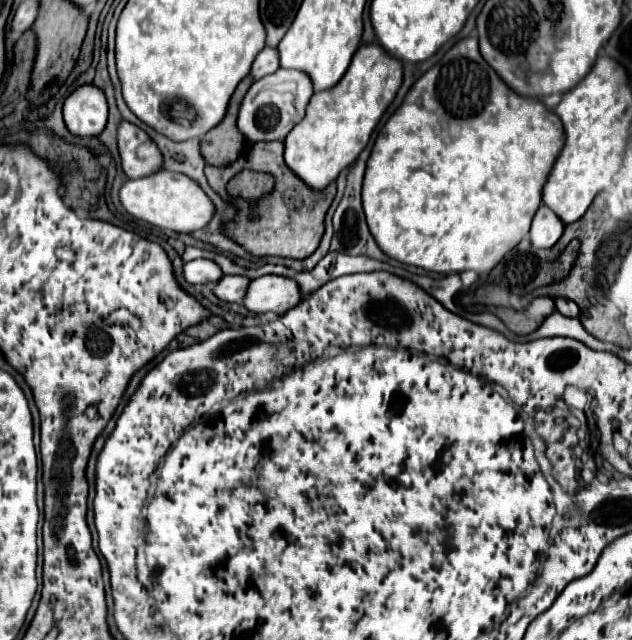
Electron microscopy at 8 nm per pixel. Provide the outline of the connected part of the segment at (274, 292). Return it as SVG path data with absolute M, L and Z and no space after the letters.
M262 276L250 282L242 306L254 314L284 314L302 300L298 284L284 276Z

